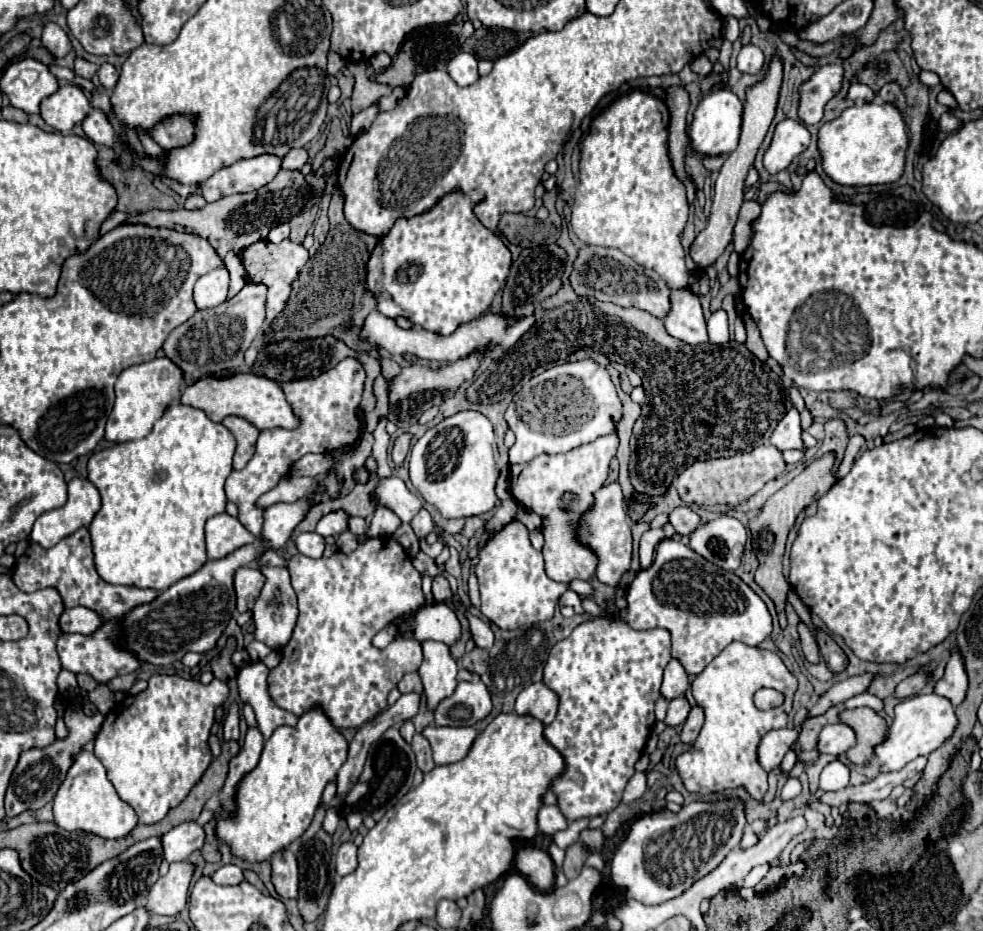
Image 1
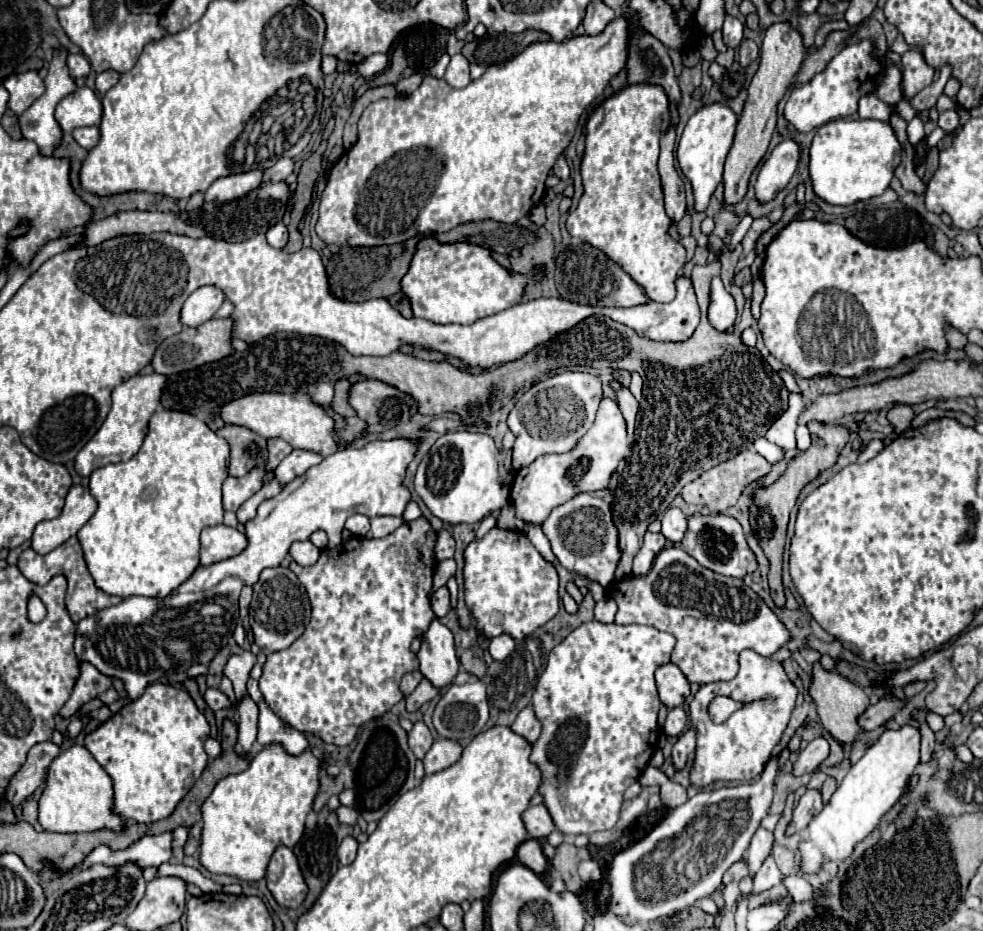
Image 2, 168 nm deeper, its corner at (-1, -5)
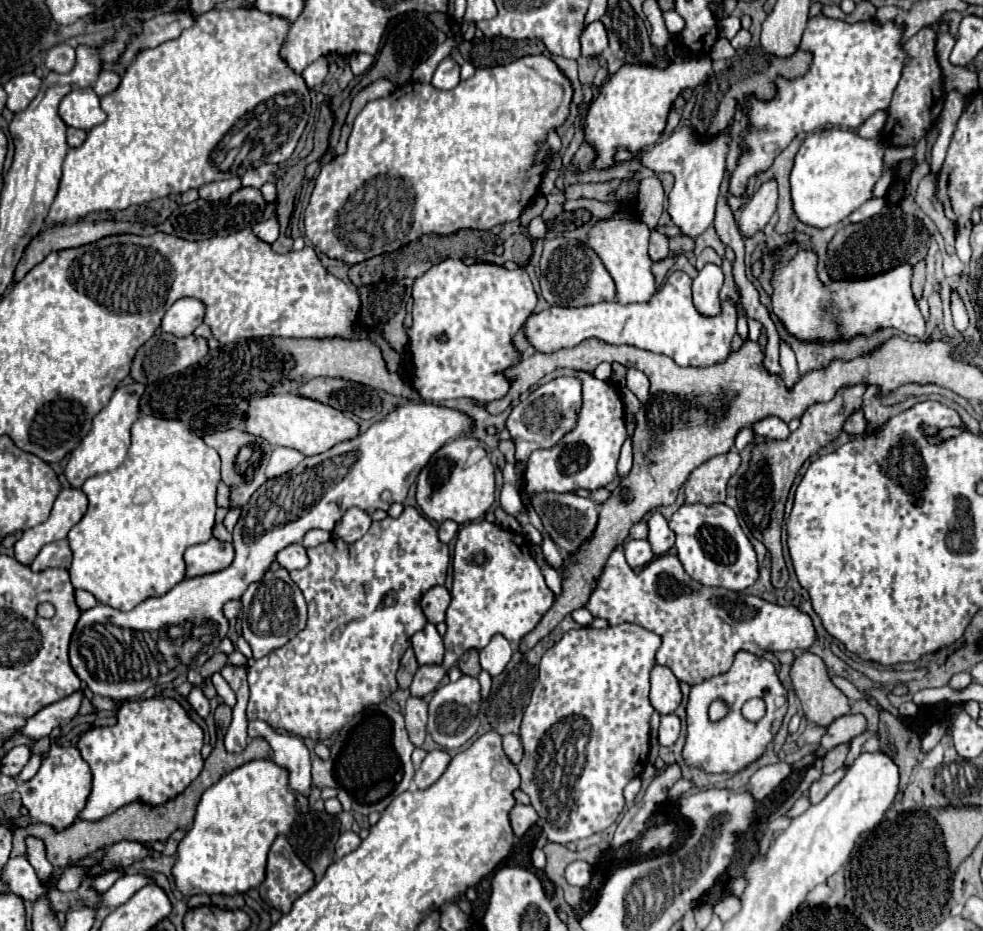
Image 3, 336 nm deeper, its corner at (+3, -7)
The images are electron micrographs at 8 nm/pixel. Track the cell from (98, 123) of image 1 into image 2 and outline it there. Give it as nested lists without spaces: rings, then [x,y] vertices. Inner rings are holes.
[[[98,126],[76,128],[76,130],[72,132],[72,136],[74,136],[74,140],[76,140],[82,148],[92,150],[92,148],[98,144],[98,140],[100,140],[100,130],[98,130]]]

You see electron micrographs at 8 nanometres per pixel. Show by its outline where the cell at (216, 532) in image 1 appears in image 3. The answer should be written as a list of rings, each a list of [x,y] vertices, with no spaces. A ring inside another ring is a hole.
[[[210,538],[204,544],[190,546],[184,552],[186,562],[186,578],[204,576],[212,572],[220,572],[228,568],[234,560],[234,548],[230,542],[220,542],[216,538]]]

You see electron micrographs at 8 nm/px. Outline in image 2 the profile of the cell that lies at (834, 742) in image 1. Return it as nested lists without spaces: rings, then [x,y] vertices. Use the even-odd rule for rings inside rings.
[[[818,736],[814,738],[804,750],[798,752],[798,758],[794,762],[794,774],[806,774],[806,772],[814,772],[818,770],[818,766],[828,758],[830,754],[830,744],[826,738]]]

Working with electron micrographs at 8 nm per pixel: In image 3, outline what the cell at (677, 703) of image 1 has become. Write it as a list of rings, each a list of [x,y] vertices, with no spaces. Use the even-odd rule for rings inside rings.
[[[676,714],[662,716],[660,722],[660,746],[672,746],[680,734],[680,718]]]

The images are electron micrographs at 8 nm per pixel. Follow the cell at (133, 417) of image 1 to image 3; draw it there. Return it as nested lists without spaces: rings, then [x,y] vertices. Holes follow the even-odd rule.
[[[130,382],[126,386],[120,386],[112,394],[110,402],[94,418],[92,430],[84,436],[80,446],[70,454],[70,460],[64,468],[64,476],[72,488],[82,488],[86,478],[114,470],[116,466],[120,466],[120,462],[124,462],[128,446],[130,446],[130,428],[136,422],[136,418],[140,416],[138,402],[140,402],[142,392],[144,392],[144,384],[138,384],[138,382]]]

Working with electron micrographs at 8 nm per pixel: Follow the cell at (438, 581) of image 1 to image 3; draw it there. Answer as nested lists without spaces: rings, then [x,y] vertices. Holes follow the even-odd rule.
[[[434,586],[434,588],[426,590],[420,598],[422,612],[424,612],[426,620],[432,624],[444,622],[448,604],[450,604],[450,592],[446,590],[446,586]]]

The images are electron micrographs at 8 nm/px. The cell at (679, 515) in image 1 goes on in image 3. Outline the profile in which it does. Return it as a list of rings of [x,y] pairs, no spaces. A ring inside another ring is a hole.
[[[654,512],[650,518],[648,518],[648,542],[650,542],[650,546],[652,546],[652,552],[656,554],[656,556],[662,556],[662,554],[666,554],[672,546],[674,546],[674,532],[668,528],[668,520],[662,516],[662,514],[658,514],[658,512]]]

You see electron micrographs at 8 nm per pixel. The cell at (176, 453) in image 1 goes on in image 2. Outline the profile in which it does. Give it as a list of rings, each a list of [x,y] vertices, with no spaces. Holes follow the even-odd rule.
[[[158,408],[152,418],[150,418],[150,430],[144,438],[142,448],[138,450],[136,456],[132,456],[128,462],[116,462],[116,464],[106,464],[102,468],[96,468],[89,476],[88,489],[90,494],[98,502],[98,510],[94,516],[82,526],[80,530],[80,544],[84,550],[84,558],[88,564],[88,570],[92,578],[96,580],[96,586],[108,594],[116,594],[122,598],[128,596],[152,596],[152,598],[166,598],[172,590],[176,590],[184,580],[192,576],[192,572],[200,566],[200,532],[202,528],[210,524],[220,524],[224,516],[222,508],[222,482],[228,478],[228,460],[230,460],[230,448],[224,438],[220,438],[214,430],[208,428],[208,424],[188,412],[176,412],[176,410],[166,410]]]

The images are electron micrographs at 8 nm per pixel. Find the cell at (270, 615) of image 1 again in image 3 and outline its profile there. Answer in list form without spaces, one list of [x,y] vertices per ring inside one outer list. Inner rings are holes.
[[[278,568],[276,572],[266,572],[262,580],[248,586],[242,594],[242,636],[252,648],[254,660],[264,658],[272,650],[284,646],[306,626],[306,602],[300,588],[288,576],[288,570]]]

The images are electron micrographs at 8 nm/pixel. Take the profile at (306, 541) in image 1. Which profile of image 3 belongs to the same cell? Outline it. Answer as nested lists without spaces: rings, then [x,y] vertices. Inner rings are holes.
[[[290,544],[284,550],[280,550],[276,554],[276,562],[286,568],[288,572],[292,570],[300,570],[304,566],[308,566],[308,556],[306,556],[306,548],[302,544]]]

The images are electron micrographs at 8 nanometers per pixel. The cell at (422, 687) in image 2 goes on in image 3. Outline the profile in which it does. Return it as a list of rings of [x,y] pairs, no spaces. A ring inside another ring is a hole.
[[[478,520],[464,524],[456,536],[456,546],[454,546],[454,560],[452,560],[454,572],[452,572],[452,602],[446,612],[446,634],[444,634],[444,660],[442,664],[428,664],[420,666],[418,672],[414,674],[414,680],[410,684],[410,692],[418,698],[434,692],[440,684],[440,680],[454,668],[458,658],[470,650],[482,650],[494,634],[502,634],[506,640],[520,642],[522,636],[526,636],[538,622],[540,618],[550,610],[554,602],[554,592],[546,586],[546,580],[536,564],[536,560],[530,554],[530,544],[522,534],[510,532],[500,528],[498,524],[492,524],[488,520]]]

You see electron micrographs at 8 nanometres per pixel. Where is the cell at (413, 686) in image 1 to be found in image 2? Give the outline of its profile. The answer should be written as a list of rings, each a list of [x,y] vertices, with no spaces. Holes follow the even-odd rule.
[[[418,670],[404,674],[404,678],[402,678],[402,684],[400,684],[400,690],[402,690],[402,694],[404,694],[404,696],[410,696],[410,694],[414,692],[414,688],[420,684],[420,680],[422,680],[422,674],[420,674]]]

